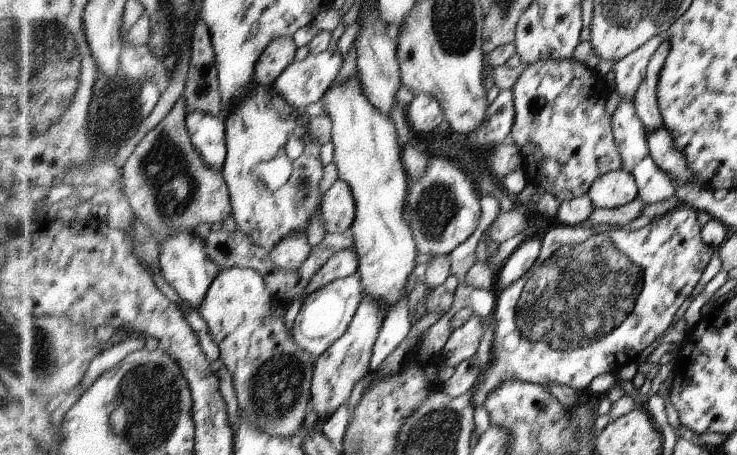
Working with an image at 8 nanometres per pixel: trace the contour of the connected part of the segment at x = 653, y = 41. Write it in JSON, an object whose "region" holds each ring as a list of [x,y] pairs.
{"region":[[[660,33],[648,39],[640,48],[637,48],[626,58],[616,61],[613,66],[615,88],[622,97],[633,99],[644,78],[650,58],[658,45],[664,41],[664,34]]]}

